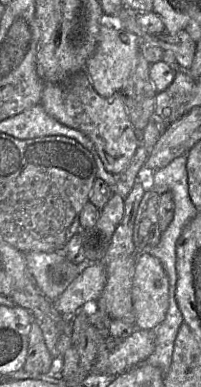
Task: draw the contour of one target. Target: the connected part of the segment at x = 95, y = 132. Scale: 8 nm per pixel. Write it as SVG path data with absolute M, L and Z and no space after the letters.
M83 68L61 82L45 83L41 104L51 117L91 139L108 172L119 175L128 167L138 148L138 131L127 114L122 91L108 98L100 96Z

